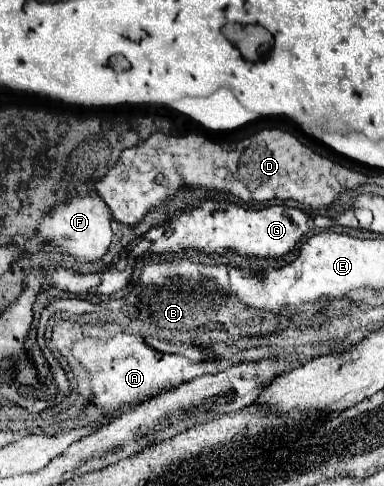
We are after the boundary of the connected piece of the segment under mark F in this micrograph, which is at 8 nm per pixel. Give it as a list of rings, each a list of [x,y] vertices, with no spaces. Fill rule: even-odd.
[[[86,195],[86,197],[72,197],[64,203],[56,203],[40,221],[40,233],[36,233],[30,239],[30,253],[42,243],[52,241],[60,245],[66,253],[74,255],[80,261],[100,261],[110,245],[112,229],[110,229],[110,209],[98,195]]]

